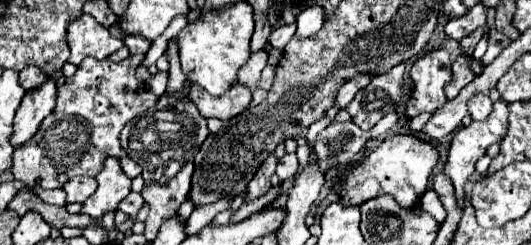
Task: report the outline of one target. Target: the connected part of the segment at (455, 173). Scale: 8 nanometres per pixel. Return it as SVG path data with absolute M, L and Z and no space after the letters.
M503 99L501 101L495 101L493 103L493 113L485 121L473 121L469 127L461 127L453 135L451 145L449 145L447 163L449 163L449 177L451 177L453 185L455 185L455 193L457 193L459 207L463 207L463 187L469 181L469 177L475 173L475 163L479 161L479 157L485 155L486 149L491 143L501 143L503 141L503 137L507 133L507 127L509 127L507 115L509 115L507 103Z

